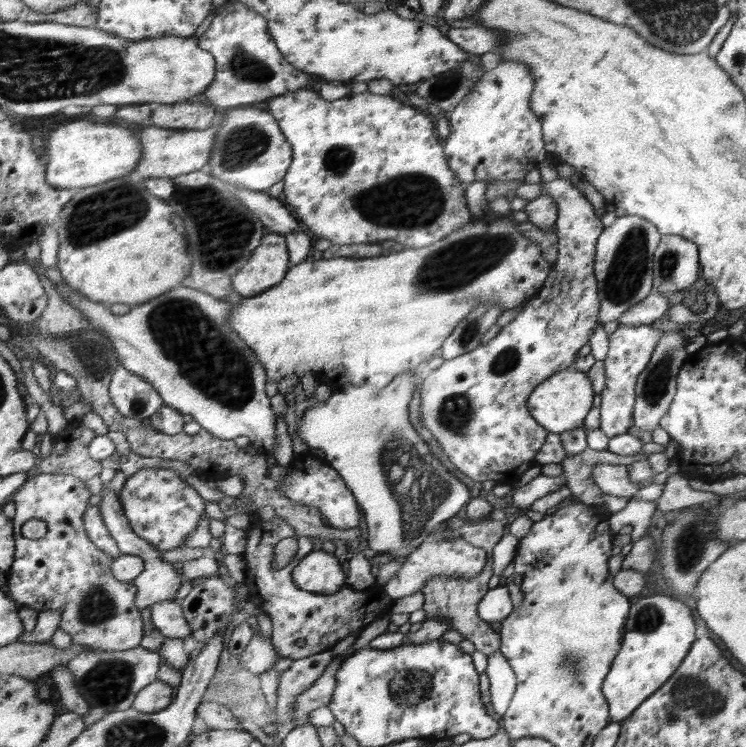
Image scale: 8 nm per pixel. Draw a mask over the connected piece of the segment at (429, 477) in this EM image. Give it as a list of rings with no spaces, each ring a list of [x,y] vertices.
[[[407,370],[384,386],[384,390],[376,390],[372,394],[370,386],[344,386],[342,392],[333,392],[326,401],[312,401],[312,406],[304,411],[299,420],[298,436],[311,449],[320,449],[325,454],[326,462],[338,471],[345,479],[346,485],[355,495],[359,506],[365,513],[368,526],[368,548],[377,554],[390,552],[395,559],[405,560],[409,554],[429,536],[445,520],[449,520],[474,500],[474,490],[470,490],[470,482],[462,482],[442,458],[434,456],[434,446],[422,438],[422,430],[414,426],[414,418],[410,418],[408,402],[414,394],[414,385],[421,380],[419,371]]]

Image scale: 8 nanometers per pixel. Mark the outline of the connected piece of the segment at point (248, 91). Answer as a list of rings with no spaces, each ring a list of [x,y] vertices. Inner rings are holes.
[[[240,2],[223,5],[214,16],[209,28],[200,36],[202,50],[210,51],[216,59],[214,82],[205,90],[210,105],[219,112],[248,107],[262,102],[262,98],[281,96],[307,87],[318,76],[306,74],[285,61],[275,39],[269,33],[268,20],[257,11]]]

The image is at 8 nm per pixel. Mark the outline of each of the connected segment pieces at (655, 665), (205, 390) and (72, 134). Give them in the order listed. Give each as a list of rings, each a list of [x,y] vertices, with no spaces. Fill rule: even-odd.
[[[639,596],[625,624],[626,635],[620,652],[604,677],[602,695],[610,706],[610,720],[628,718],[648,696],[669,681],[696,641],[696,622],[687,603],[668,596]]]
[[[64,284],[58,291],[81,308],[94,330],[109,338],[120,364],[147,380],[163,398],[164,405],[191,414],[201,429],[224,441],[248,436],[259,454],[274,457],[276,420],[264,390],[267,372],[256,352],[233,330],[229,322],[231,303],[204,291],[178,288],[154,298],[154,302],[132,308],[124,316],[114,316],[106,310],[106,303],[93,301]]]
[[[76,120],[68,126],[58,128],[52,134],[47,143],[50,155],[47,159],[49,164],[49,182],[50,185],[60,189],[88,188],[88,186],[98,186],[116,178],[133,176],[133,170],[141,164],[141,158],[145,152],[145,146],[141,142],[135,130],[128,130],[126,124],[94,124],[88,120]]]

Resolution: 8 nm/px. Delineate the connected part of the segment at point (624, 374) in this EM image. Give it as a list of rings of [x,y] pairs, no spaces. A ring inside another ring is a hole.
[[[619,324],[618,328],[612,334],[609,334],[609,349],[604,359],[605,385],[601,393],[599,427],[609,439],[626,433],[633,426],[635,384],[637,383],[638,375],[649,363],[663,333],[664,331],[660,329],[654,329],[652,324],[638,326]]]

